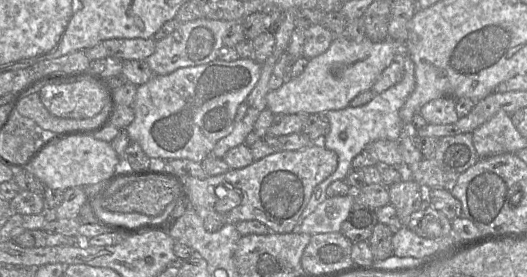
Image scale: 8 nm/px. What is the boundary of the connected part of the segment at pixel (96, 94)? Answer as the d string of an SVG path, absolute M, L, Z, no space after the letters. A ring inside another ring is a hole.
M91 79L42 85L40 99L46 109L61 118L84 119L99 114L105 106L105 94Z

